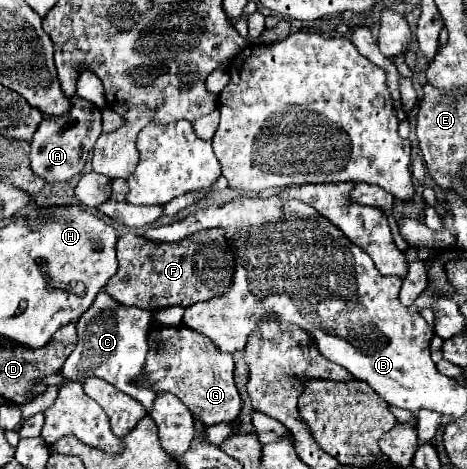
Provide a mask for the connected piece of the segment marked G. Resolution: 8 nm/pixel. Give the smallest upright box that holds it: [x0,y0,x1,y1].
[135,327,241,427]

